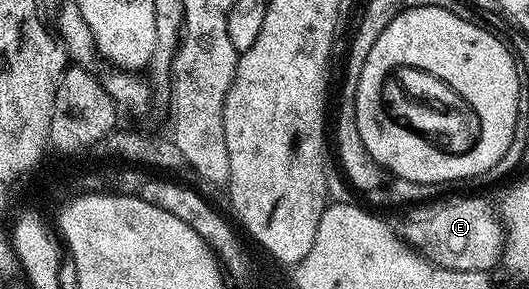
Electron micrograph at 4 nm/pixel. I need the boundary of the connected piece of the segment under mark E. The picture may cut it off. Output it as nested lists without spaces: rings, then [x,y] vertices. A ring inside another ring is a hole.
[[[457,197],[454,201],[446,200],[442,209],[434,211],[430,217],[422,221],[409,221],[405,225],[404,240],[420,256],[424,257],[430,264],[436,265],[438,269],[454,269],[455,271],[467,271],[468,273],[479,273],[492,270],[492,265],[498,264],[501,257],[501,246],[503,244],[503,230],[501,228],[495,209],[488,205],[481,197]]]

